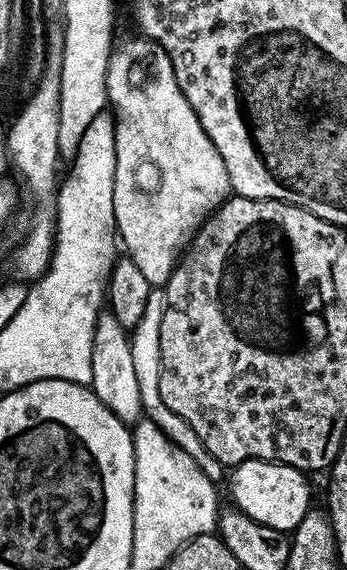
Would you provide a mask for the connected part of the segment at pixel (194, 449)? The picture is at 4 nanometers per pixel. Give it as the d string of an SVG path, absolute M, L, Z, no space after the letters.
M158 287L151 288L147 306L144 309L144 316L140 319L140 323L131 332L130 346L132 347L132 363L135 367L135 376L140 386L142 408L145 416L155 422L160 430L162 430L167 438L186 451L196 465L200 467L202 473L208 477L215 485L221 484L226 477L226 469L215 457L207 451L200 437L196 435L196 431L185 423L184 419L180 419L175 412L166 407L164 401L160 397L159 391L159 375L162 370L160 363L160 321L163 319L163 307L165 305L165 292Z

